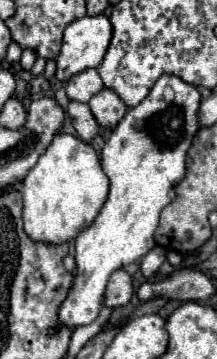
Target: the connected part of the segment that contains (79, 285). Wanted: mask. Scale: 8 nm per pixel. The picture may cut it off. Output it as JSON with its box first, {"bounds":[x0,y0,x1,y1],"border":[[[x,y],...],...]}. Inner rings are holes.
{"bounds":[58,74,200,328],"border":[[[162,74],[150,94],[126,112],[112,130],[100,154],[102,170],[110,178],[110,194],[92,224],[84,226],[76,240],[76,272],[72,288],[58,310],[58,324],[80,328],[92,324],[104,306],[104,290],[114,270],[146,256],[154,244],[154,230],[164,206],[176,198],[174,186],[184,178],[186,152],[198,132],[200,94],[192,84],[184,84],[178,76]],[[172,86],[174,98],[166,102],[164,88]]]}

